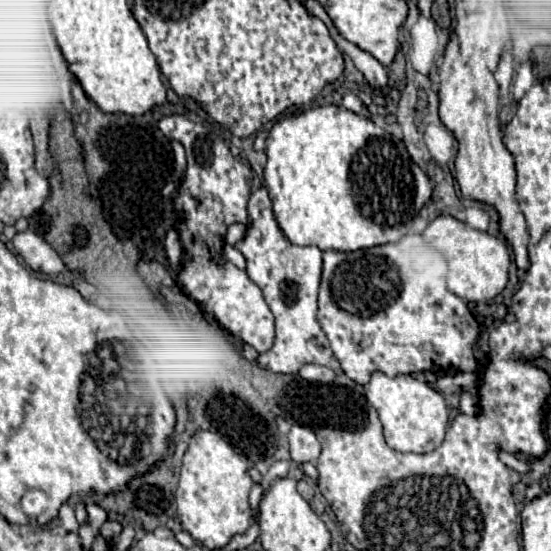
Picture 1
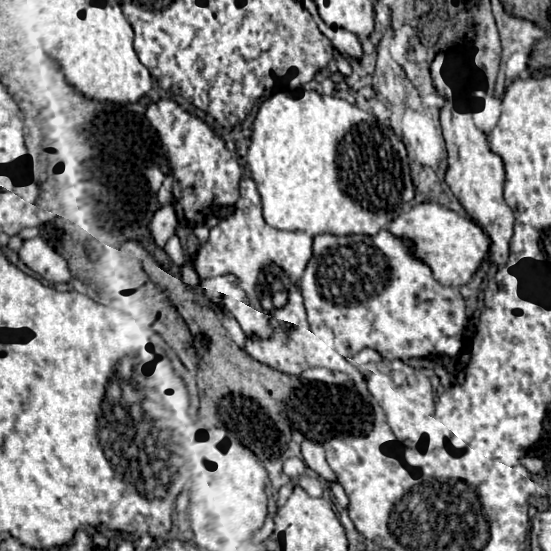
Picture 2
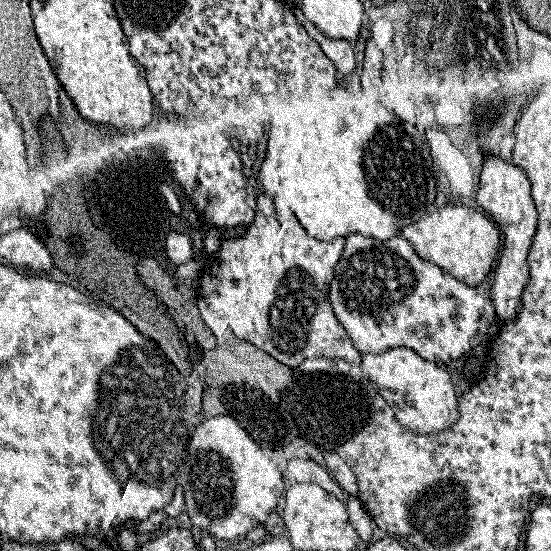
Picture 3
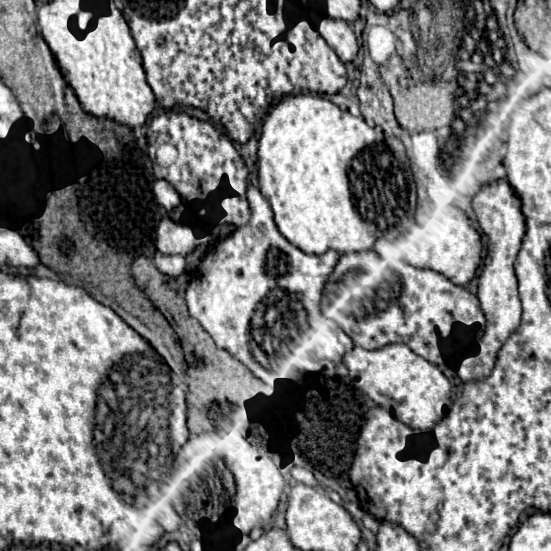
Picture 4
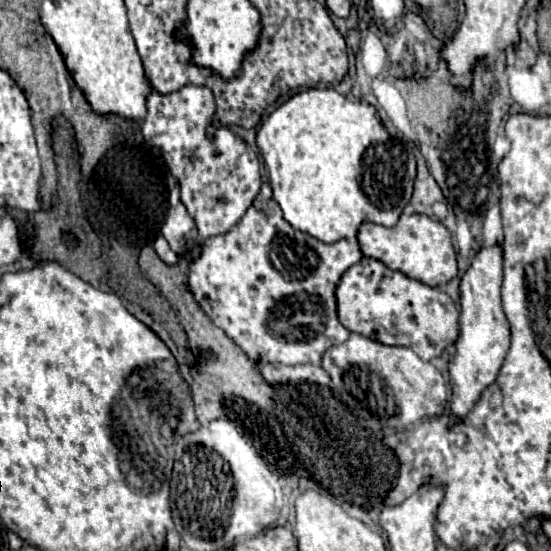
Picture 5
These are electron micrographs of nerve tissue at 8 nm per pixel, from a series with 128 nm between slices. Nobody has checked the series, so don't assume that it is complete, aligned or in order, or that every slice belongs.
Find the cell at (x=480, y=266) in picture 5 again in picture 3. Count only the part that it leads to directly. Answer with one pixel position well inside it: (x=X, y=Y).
(x=504, y=189)

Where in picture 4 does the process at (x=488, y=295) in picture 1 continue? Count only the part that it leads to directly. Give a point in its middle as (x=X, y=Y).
(x=440, y=238)

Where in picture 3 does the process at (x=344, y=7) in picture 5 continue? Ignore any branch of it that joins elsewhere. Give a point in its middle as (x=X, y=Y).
(x=339, y=51)

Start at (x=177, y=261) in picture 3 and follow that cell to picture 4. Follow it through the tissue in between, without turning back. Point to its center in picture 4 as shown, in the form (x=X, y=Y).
(x=171, y=240)

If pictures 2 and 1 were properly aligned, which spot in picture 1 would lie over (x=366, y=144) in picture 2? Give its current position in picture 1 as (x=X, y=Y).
(x=379, y=156)

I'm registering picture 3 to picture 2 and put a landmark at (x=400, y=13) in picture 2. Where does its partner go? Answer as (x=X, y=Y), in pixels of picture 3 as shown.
(x=402, y=35)

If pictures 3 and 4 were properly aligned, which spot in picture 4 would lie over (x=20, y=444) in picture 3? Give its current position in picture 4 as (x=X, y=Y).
(x=13, y=444)

